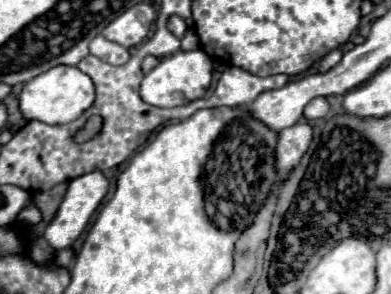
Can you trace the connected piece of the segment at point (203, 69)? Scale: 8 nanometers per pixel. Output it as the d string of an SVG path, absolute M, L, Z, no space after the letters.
M202 50L192 52L176 52L172 56L166 56L160 60L160 64L144 76L140 86L140 96L144 102L158 106L158 108L174 108L188 104L192 100L198 100L206 94L208 86L212 82L212 58Z

